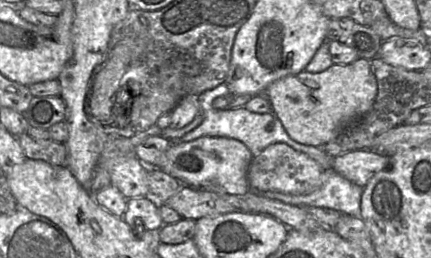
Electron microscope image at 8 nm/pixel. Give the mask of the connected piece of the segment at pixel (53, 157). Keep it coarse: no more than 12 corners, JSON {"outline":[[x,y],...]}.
{"outline":[[17,137],[27,159],[65,166],[67,148],[53,140]]}

